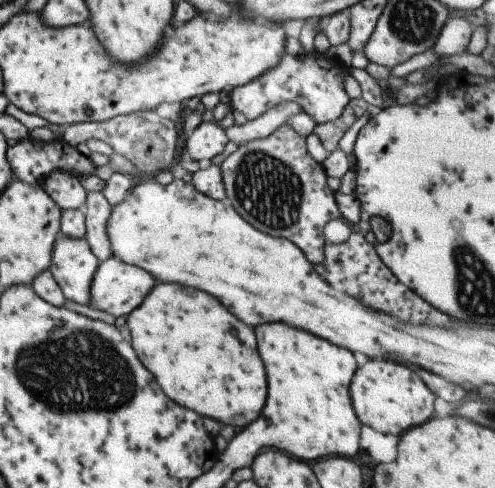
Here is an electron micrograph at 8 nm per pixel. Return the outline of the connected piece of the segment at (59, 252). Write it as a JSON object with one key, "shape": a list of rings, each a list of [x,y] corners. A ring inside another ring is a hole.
{"shape":[[[61,235],[54,238],[48,271],[63,296],[77,304],[90,304],[90,282],[98,260],[84,237]]]}

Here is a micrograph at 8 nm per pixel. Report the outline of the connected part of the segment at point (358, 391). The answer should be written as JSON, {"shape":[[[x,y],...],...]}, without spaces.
{"shape":[[[367,360],[367,364],[357,368],[349,384],[349,398],[353,412],[361,424],[393,436],[399,436],[407,428],[423,424],[433,414],[433,394],[421,382],[421,378],[407,366],[387,360]]]}

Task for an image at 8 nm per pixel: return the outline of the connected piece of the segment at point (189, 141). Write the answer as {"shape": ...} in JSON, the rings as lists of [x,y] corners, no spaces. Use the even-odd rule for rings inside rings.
{"shape":[[[201,121],[197,126],[186,134],[185,152],[191,160],[211,160],[222,152],[228,138],[219,125],[215,122]]]}

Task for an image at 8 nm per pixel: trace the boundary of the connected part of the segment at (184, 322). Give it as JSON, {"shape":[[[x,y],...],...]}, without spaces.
{"shape":[[[155,284],[126,317],[132,349],[155,376],[163,394],[175,404],[209,416],[221,424],[243,428],[253,422],[265,402],[265,372],[257,356],[253,330],[231,316],[215,298],[177,284]]]}

